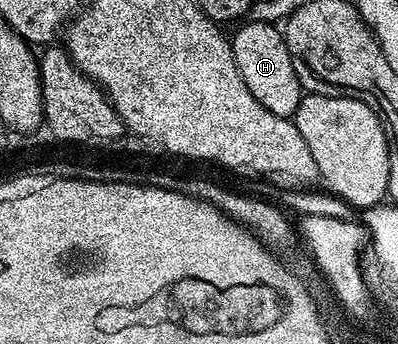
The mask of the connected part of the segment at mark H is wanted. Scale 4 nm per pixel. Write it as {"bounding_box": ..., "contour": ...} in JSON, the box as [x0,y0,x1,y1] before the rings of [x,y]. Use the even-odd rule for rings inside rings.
{"bounding_box":[230,20,302,117],"contour":[[[252,20],[241,23],[236,30],[230,36],[232,53],[238,66],[238,74],[242,74],[242,82],[250,86],[250,94],[254,94],[254,98],[258,98],[258,102],[262,102],[262,106],[266,106],[270,114],[295,117],[302,89],[283,31],[276,24]]]}

